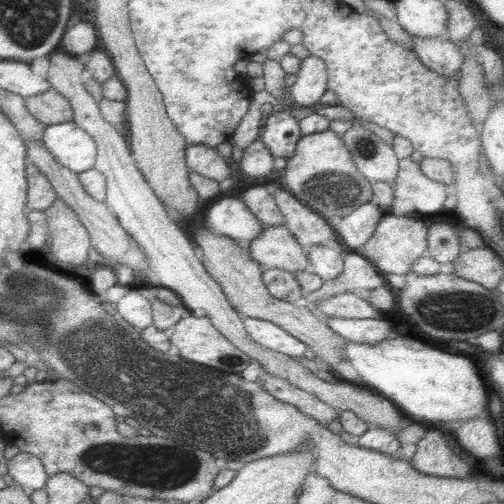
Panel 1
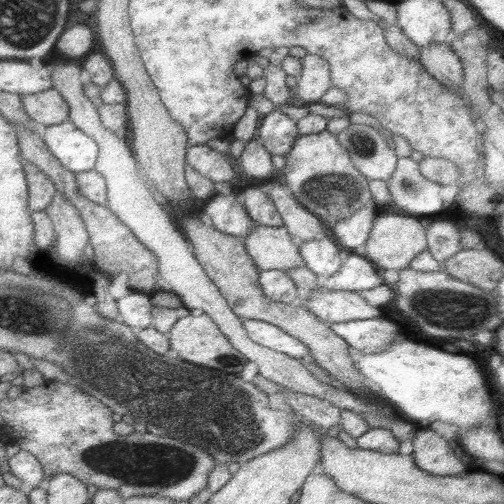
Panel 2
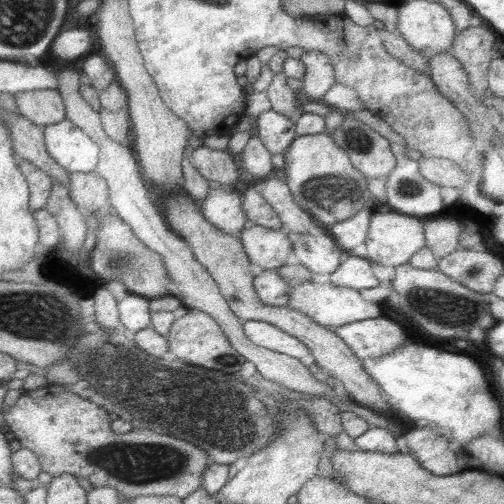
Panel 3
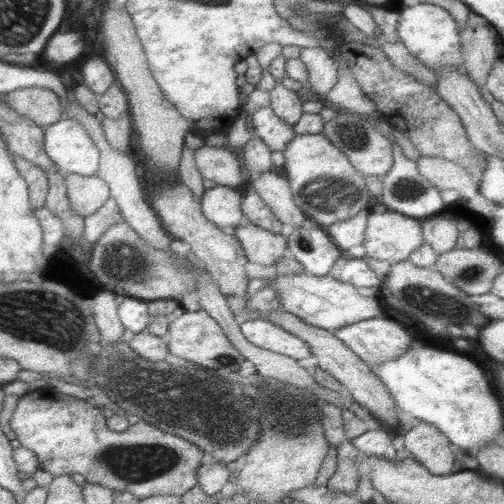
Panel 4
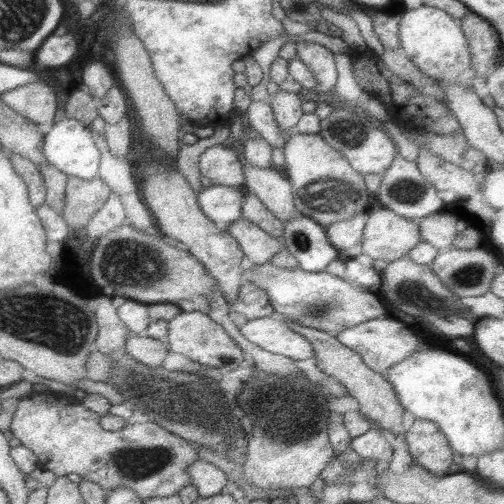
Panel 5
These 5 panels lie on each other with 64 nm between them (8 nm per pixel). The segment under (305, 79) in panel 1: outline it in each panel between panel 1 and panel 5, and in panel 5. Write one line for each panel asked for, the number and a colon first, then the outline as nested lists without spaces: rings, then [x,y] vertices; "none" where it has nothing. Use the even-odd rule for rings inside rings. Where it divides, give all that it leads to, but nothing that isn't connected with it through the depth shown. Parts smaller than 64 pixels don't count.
2: [[[305,54],[301,58],[301,64],[303,64],[303,70],[301,70],[301,76],[297,78],[295,94],[303,102],[317,104],[323,98],[323,94],[333,86],[329,64],[325,58],[313,56],[313,54]]]
3: [[[303,52],[299,60],[305,66],[305,78],[301,80],[303,82],[301,92],[313,100],[321,100],[325,92],[329,92],[329,88],[337,84],[331,60],[321,52]]]
4: [[[303,48],[299,54],[299,60],[305,64],[307,72],[309,72],[309,90],[315,94],[327,94],[339,78],[337,72],[337,64],[331,58],[331,54],[323,48]]]
5: [[[299,42],[295,50],[297,50],[297,58],[313,72],[315,80],[319,82],[319,92],[329,94],[337,82],[335,54],[313,42]]]

